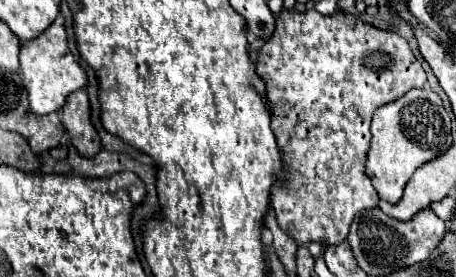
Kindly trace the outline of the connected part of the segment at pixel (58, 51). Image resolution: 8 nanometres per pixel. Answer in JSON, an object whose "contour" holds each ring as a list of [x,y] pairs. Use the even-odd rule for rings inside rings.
{"contour":[[[56,17],[56,21],[46,29],[40,37],[26,41],[20,49],[20,71],[24,75],[24,83],[30,95],[30,105],[36,115],[48,115],[52,111],[62,109],[66,97],[76,89],[82,89],[88,79],[84,69],[74,59],[68,49],[68,35],[64,29],[64,17]]]}

